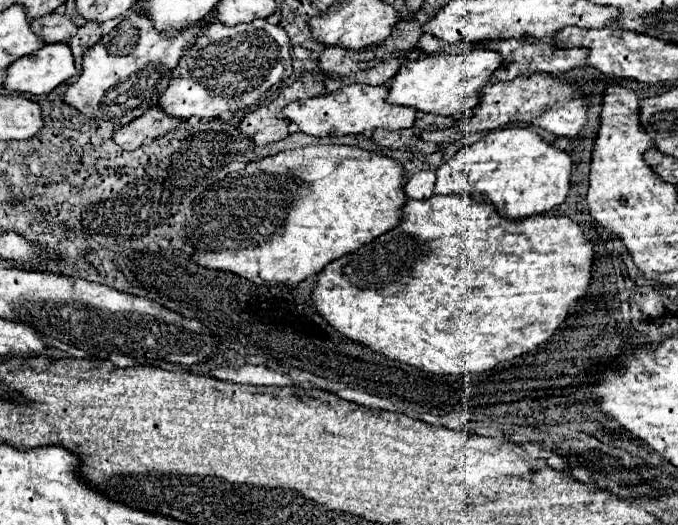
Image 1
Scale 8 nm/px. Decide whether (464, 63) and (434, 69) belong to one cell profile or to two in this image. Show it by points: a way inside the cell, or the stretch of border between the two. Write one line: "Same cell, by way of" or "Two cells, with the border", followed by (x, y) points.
Same cell, by way of (464, 66)

